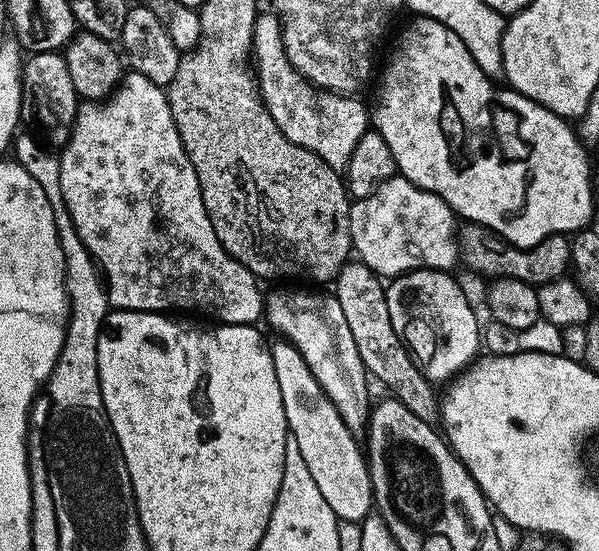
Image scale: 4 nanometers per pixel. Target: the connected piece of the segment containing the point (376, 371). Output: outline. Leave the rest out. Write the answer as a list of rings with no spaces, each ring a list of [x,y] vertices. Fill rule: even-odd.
[[[348,261],[333,281],[333,294],[345,312],[345,321],[349,321],[349,333],[353,333],[357,353],[361,353],[361,361],[368,376],[374,382],[376,379],[377,382],[384,383],[387,386],[386,394],[401,401],[401,405],[405,405],[409,413],[421,417],[421,421],[426,423],[438,424],[441,419],[440,398],[436,388],[420,373],[401,337],[393,333],[384,280],[370,271],[364,263]]]

